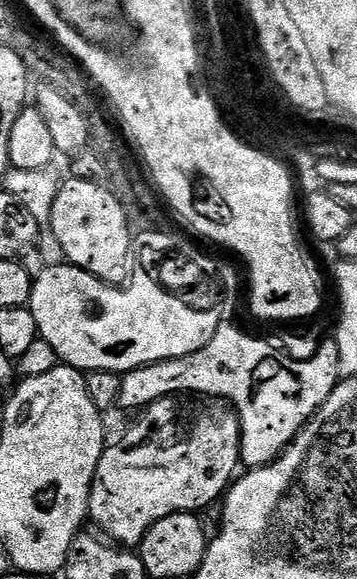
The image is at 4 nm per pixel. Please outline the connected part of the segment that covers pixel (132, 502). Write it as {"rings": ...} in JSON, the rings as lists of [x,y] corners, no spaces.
{"rings":[[[162,398],[147,407],[138,417],[139,423],[120,442],[104,449],[97,464],[89,518],[120,547],[138,547],[149,528],[165,516],[200,512],[218,498],[220,501],[236,477],[235,469],[240,469],[239,415],[230,409],[207,410],[196,420],[196,430],[188,438],[178,438],[177,403],[175,398]]]}

